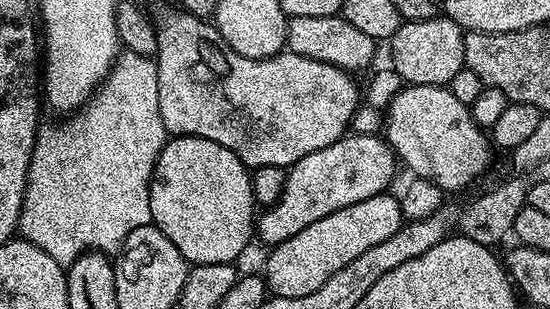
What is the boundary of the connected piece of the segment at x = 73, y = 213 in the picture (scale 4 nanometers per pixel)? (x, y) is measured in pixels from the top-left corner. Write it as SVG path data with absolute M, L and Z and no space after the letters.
M125 49L85 105L60 120L64 122L57 126L44 124L39 127L28 165L28 183L20 209L19 237L42 248L48 256L54 256L60 266L67 268L80 254L119 251L120 243L130 236L130 232L134 232L134 228L142 228L152 222L152 173L164 143L170 137L158 106L159 96L155 61Z

